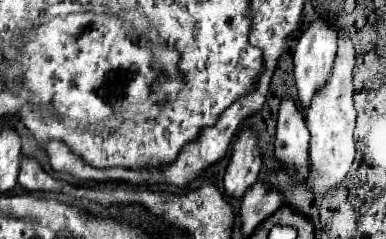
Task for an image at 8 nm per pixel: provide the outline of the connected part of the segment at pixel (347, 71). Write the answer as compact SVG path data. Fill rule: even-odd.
M343 28L339 32L339 50L331 68L329 80L313 94L311 106L305 114L307 128L311 132L309 142L309 158L311 158L311 174L309 186L315 192L315 198L321 200L325 192L337 186L351 168L355 158L355 142L353 142L353 128L355 128L355 102L353 102L353 70L355 70L355 46L349 32Z

